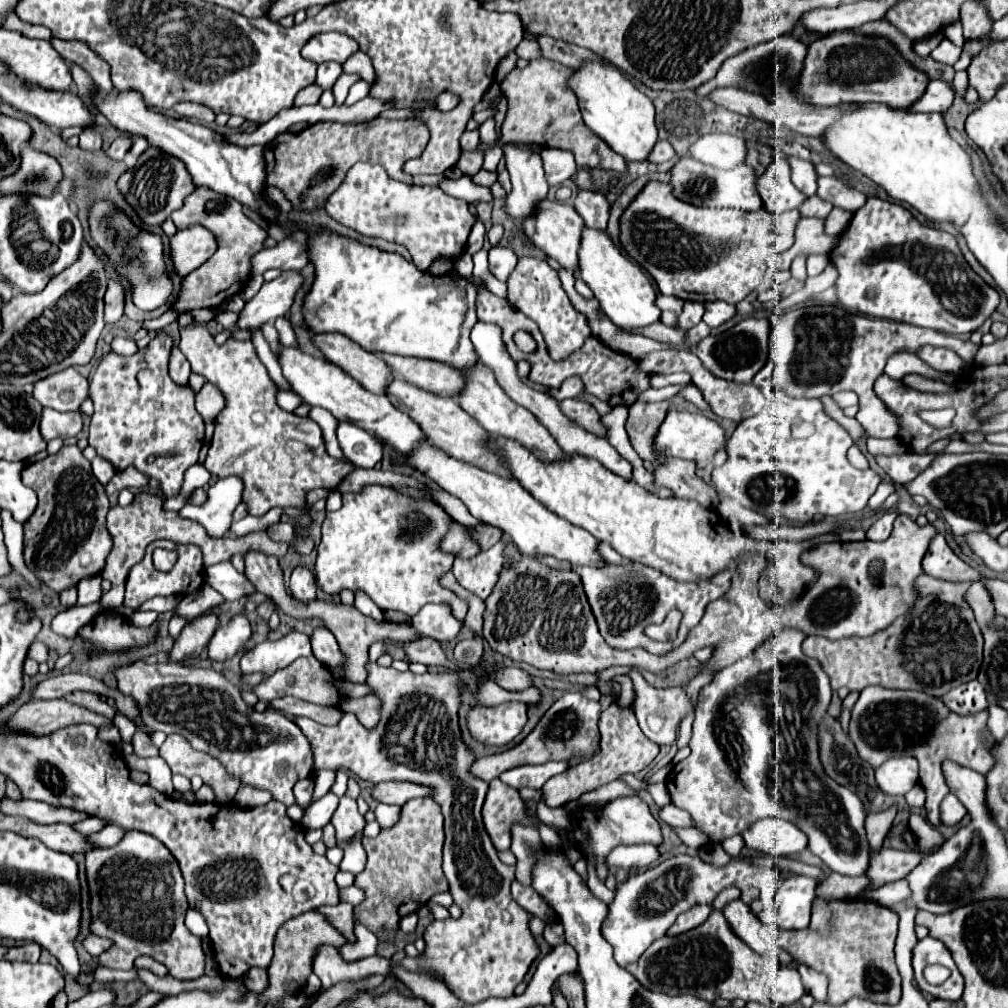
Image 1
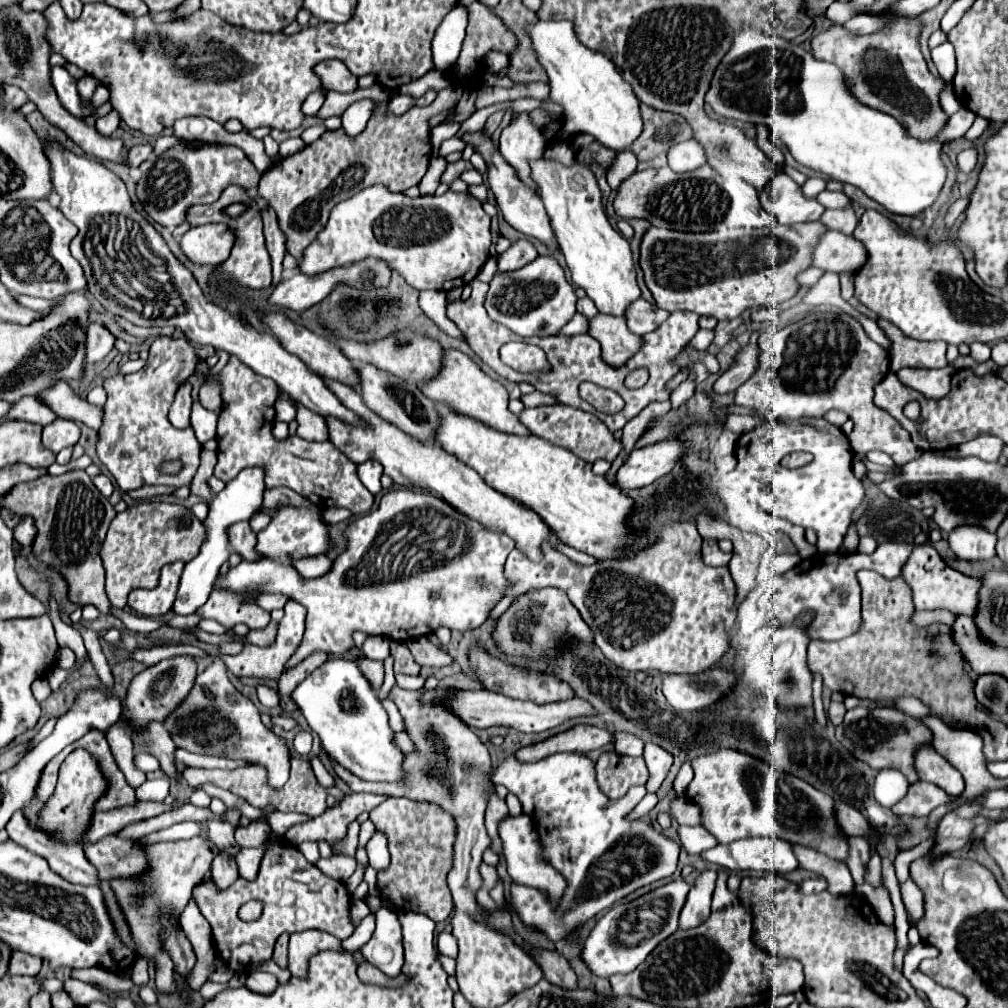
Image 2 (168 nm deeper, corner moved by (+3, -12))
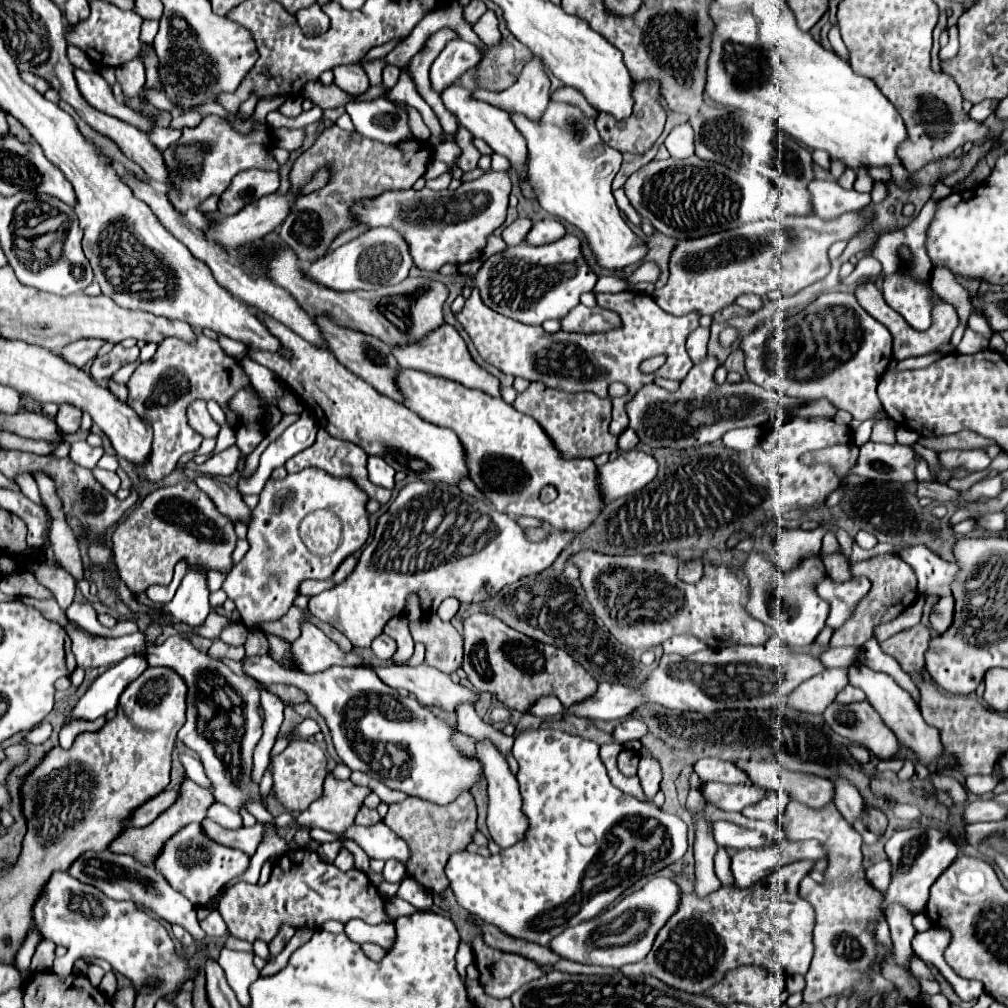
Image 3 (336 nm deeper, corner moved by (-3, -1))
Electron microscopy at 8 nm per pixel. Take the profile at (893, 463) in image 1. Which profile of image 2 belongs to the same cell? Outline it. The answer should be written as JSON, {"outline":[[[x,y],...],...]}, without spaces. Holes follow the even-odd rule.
{"outline":[[[872,451],[872,453],[868,453],[866,455],[872,463],[876,463],[876,465],[882,465],[882,467],[886,467],[886,469],[892,469],[894,467],[894,461],[886,455],[886,453],[880,453],[880,451]]]}

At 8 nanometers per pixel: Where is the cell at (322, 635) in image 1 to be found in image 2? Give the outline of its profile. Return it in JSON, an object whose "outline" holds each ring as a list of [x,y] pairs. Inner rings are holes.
{"outline":[[[328,659],[294,689],[292,699],[306,717],[308,727],[320,737],[322,749],[342,767],[366,781],[402,779],[400,763],[404,753],[392,745],[394,731],[388,725],[388,715],[354,661]]]}

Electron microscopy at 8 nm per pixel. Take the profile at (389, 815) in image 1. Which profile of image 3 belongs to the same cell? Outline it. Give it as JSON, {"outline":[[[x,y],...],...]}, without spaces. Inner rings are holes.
{"outline":[[[388,860],[384,866],[384,880],[386,882],[398,882],[398,880],[402,880],[402,876],[404,876],[404,866],[400,862]]]}

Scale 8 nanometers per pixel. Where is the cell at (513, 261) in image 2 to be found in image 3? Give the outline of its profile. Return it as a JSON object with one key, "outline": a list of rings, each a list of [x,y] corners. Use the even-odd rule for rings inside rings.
{"outline":[[[546,218],[546,220],[540,220],[532,226],[530,234],[526,236],[526,242],[530,242],[530,244],[550,244],[550,242],[560,240],[564,234],[566,234],[566,226],[560,220]]]}

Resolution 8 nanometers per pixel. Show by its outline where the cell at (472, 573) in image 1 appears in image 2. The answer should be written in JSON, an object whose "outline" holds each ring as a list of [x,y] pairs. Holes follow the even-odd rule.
{"outline":[[[672,521],[670,525],[664,525],[662,529],[666,529],[662,541],[658,541],[654,547],[650,547],[648,551],[636,555],[632,561],[614,561],[614,563],[606,563],[606,561],[598,561],[596,565],[578,565],[574,561],[570,561],[566,555],[554,551],[554,549],[548,549],[548,553],[544,553],[544,559],[540,563],[532,563],[528,559],[524,559],[524,553],[520,553],[518,549],[514,549],[508,559],[506,559],[506,565],[504,565],[504,577],[508,579],[508,585],[506,585],[506,591],[504,591],[504,597],[512,597],[512,595],[520,595],[528,589],[540,589],[540,587],[558,587],[562,589],[570,601],[576,605],[576,609],[580,611],[580,615],[584,617],[584,621],[588,623],[588,627],[592,629],[594,633],[594,643],[600,647],[600,651],[604,653],[604,657],[608,661],[612,661],[616,667],[620,669],[626,669],[626,671],[650,671],[650,669],[656,669],[660,673],[698,673],[698,671],[704,671],[708,669],[710,665],[714,665],[722,655],[724,651],[728,649],[728,631],[736,619],[736,609],[734,609],[734,581],[730,577],[730,571],[728,567],[708,567],[702,563],[702,555],[700,555],[700,535],[696,533],[696,527],[690,523],[690,521]]]}

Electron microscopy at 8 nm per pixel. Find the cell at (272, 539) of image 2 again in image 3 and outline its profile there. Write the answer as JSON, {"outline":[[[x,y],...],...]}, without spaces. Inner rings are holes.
{"outline":[[[306,468],[296,474],[288,474],[284,480],[268,480],[260,492],[260,502],[252,510],[248,522],[250,550],[232,568],[224,580],[222,590],[240,610],[242,624],[258,630],[262,622],[282,618],[294,600],[300,596],[298,588],[304,580],[328,580],[338,566],[356,550],[360,550],[370,536],[370,522],[366,512],[368,494],[354,482],[354,478],[336,478],[320,468]],[[314,510],[332,510],[344,524],[342,542],[336,552],[328,556],[312,554],[300,540],[298,524]]]}

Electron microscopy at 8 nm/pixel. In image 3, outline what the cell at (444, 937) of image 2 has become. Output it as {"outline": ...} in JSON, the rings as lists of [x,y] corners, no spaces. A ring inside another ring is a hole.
{"outline":[[[460,942],[460,950],[456,954],[456,970],[460,974],[460,980],[466,982],[466,966],[474,962],[474,956],[472,956],[472,948],[466,946],[464,942]]]}

